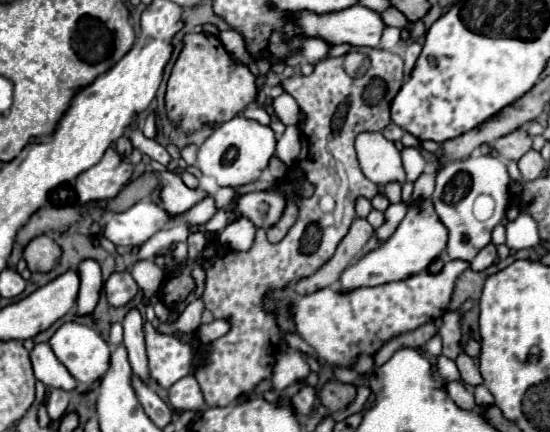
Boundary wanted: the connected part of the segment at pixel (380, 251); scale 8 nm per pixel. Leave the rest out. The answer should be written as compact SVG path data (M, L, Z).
M428 198L422 202L414 202L408 206L408 212L406 212L404 220L400 222L400 226L396 228L396 232L376 250L362 256L354 266L346 268L340 282L342 282L344 290L348 292L348 290L354 290L360 286L378 286L378 284L406 280L406 278L426 270L428 264L446 250L446 244L448 244L448 230L442 224L442 220L436 216L432 200Z

